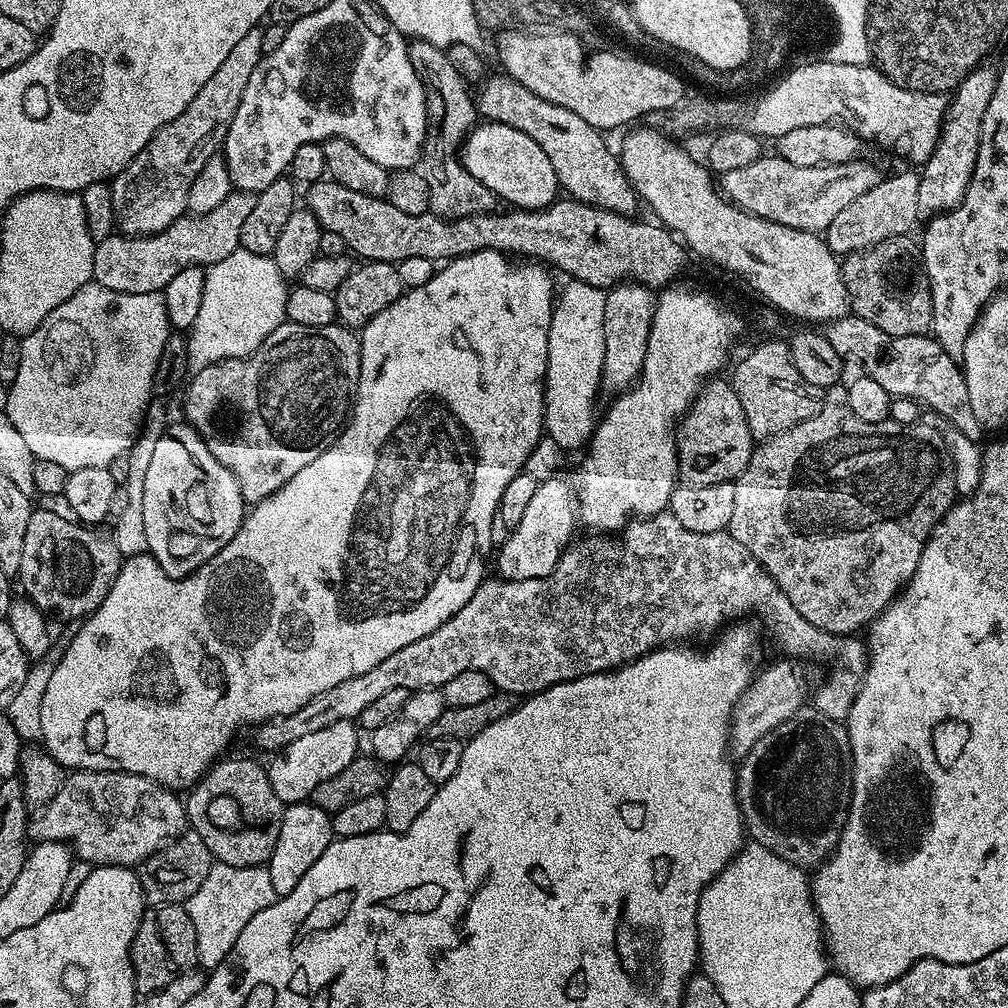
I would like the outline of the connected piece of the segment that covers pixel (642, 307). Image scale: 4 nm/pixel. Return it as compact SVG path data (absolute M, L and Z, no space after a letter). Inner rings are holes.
M625 282L606 292L606 358L602 370L601 385L605 389L627 390L635 384L646 362L646 342L650 338L652 311L656 308L653 289L644 284Z

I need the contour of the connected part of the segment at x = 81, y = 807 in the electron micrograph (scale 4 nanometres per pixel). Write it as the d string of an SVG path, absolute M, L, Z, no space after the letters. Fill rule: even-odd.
M76 770L65 779L62 790L39 809L28 821L28 840L32 842L58 842L74 849L75 855L89 866L113 864L119 868L132 868L149 860L155 852L166 847L169 840L184 835L189 827L188 809L175 791L163 788L145 776L129 772L85 772Z

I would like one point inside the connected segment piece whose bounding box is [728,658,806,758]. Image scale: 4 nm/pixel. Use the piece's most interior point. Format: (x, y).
(776, 693)

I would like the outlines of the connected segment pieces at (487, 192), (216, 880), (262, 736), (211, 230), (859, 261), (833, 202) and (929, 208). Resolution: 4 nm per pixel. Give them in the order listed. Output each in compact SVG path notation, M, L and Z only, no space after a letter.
M413 39L408 46L412 63L416 65L425 85L440 99L440 104L433 103L430 108L428 137L424 140L422 153L422 171L430 190L430 210L436 216L473 216L475 212L491 212L497 207L497 197L489 188L467 172L463 163L452 153L452 148L459 149L468 138L468 133L478 123L476 101L473 93L468 93L469 81L464 79L450 62L447 51L431 45L424 40Z
M213 863L202 886L198 886L198 890L194 890L194 894L186 902L190 922L194 922L199 967L204 970L217 968L226 954L230 954L234 942L238 942L238 934L242 934L246 922L250 922L250 918L254 918L258 910L266 910L266 906L273 904L277 898L274 885L270 882L270 870L266 866Z
M665 510L657 516L630 519L617 536L588 535L585 540L577 539L569 544L558 566L554 566L549 576L529 580L485 579L478 586L474 598L470 598L470 602L466 602L466 606L462 606L454 618L438 626L434 634L426 634L426 638L418 638L418 642L402 646L398 654L390 654L390 658L378 662L374 670L366 670L366 674L358 674L358 678L346 678L346 682L338 682L338 686L326 690L326 694L312 698L306 706L302 706L302 710L259 725L255 729L257 746L267 754L279 753L290 742L298 742L298 738L303 738L305 734L314 734L326 726L334 726L334 722L355 721L362 710L370 706L370 702L375 702L380 695L390 690L441 689L454 674L464 670L483 672L502 692L541 692L544 688L595 672L611 672L647 652L655 652L657 648L673 642L691 641L688 640L691 636L704 636L707 632L719 633L729 622L746 618L742 616L748 616L751 612L760 615L761 622L768 627L773 642L784 651L781 653L785 657L836 656L832 660L832 673L828 681L816 692L814 707L826 714L826 718L837 722L847 721L848 711L858 694L866 667L865 645L861 641L859 644L856 638L835 636L832 632L823 632L818 626L806 622L806 618L794 610L794 602L782 594L772 575L729 532L694 534L694 530L686 530L686 526L682 526L682 522L678 522L672 512Z
M233 190L214 210L201 216L183 214L153 236L113 234L96 244L92 280L106 286L106 290L126 294L163 293L166 282L181 270L209 266L234 253L240 247L242 226L250 210L254 210L255 201L253 193Z
M908 236L890 238L873 248L852 252L840 265L851 311L891 336L922 336L932 330L932 295L918 244Z
M761 154L750 166L742 166L742 170L730 170L723 173L722 192L738 208L753 216L762 216L767 220L778 222L782 226L790 226L798 230L806 230L817 234L827 233L830 222L838 218L841 210L846 210L854 198L866 194L882 178L872 164L867 164L864 158L848 160L845 164L819 164L818 166L794 166L794 162L786 162L775 154Z
M985 62L976 67L953 91L949 99L948 112L934 153L921 167L919 173L916 211L919 219L929 220L942 212L956 208L969 188L970 178L973 177L974 166L977 164L983 115L986 114L986 107L993 97L994 86L997 85L999 76L999 67L991 64Z

